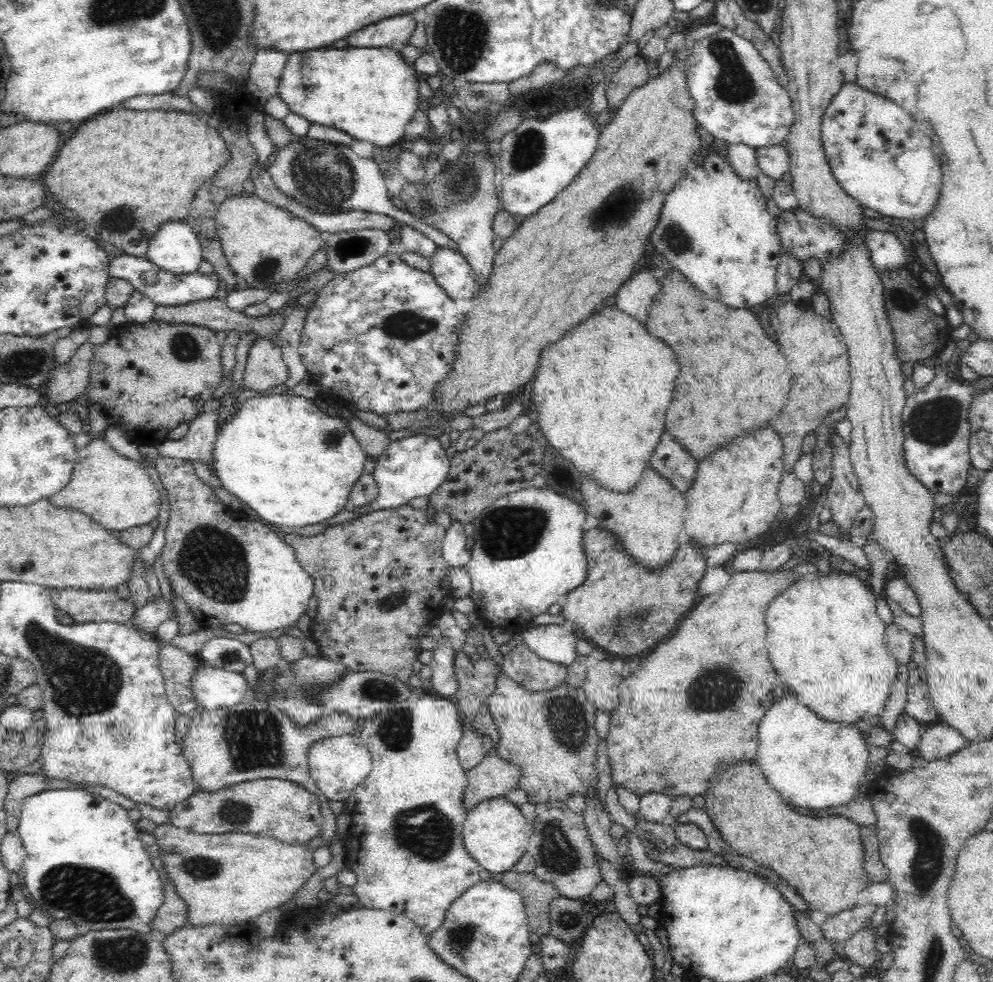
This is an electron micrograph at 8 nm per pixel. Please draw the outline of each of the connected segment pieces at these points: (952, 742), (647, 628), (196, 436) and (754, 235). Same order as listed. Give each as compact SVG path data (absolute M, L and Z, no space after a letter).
M946 722L926 725L918 744L918 752L928 763L946 759L953 753L960 752L970 745L960 732L952 729Z
M599 526L597 529L583 532L582 547L584 547L586 561L584 582L564 596L565 600L560 612L564 620L573 622L577 634L588 640L594 647L604 652L618 654L623 660L628 660L662 642L676 628L676 624L684 616L682 612L692 608L696 598L697 582L704 576L704 555L700 553L702 548L686 539L684 530L679 536L679 547L675 557L663 569L655 571L648 571L632 557L628 557L624 549L618 545L616 537Z
M210 398L203 406L202 414L198 414L189 423L188 432L183 438L167 438L157 446L160 456L201 462L206 464L212 477L216 478L213 470L213 450L219 430L216 422L218 408L218 399Z
M723 150L706 152L704 165L687 168L672 194L668 194L660 220L651 236L652 246L700 292L732 308L752 308L774 296L775 275L781 262L777 220L767 210L767 199L757 181L738 177Z

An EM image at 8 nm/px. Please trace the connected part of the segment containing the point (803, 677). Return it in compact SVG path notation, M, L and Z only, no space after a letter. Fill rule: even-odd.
M832 571L827 575L822 574L821 577L817 577L817 574L813 576L804 576L798 582L794 583L788 590L785 590L780 596L776 596L772 600L772 604L768 606L766 615L766 624L768 630L768 650L770 650L770 660L776 668L776 672L784 678L784 686L786 689L794 694L798 701L800 701L808 709L812 710L819 718L822 718L825 722L834 722L835 724L845 724L855 726L862 720L867 721L873 717L879 717L884 708L886 708L886 701L890 698L890 692L892 692L892 686L896 683L898 674L898 663L896 658L888 652L885 645L885 630L887 624L876 614L876 602L878 597L872 594L872 590L869 585L863 581L860 581L858 577L854 575L848 575L846 573L836 573Z

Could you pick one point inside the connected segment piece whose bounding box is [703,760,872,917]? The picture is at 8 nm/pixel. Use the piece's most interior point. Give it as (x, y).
(823, 859)

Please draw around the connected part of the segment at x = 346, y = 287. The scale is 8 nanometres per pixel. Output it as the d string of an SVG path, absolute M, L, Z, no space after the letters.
M386 253L370 266L358 268L353 272L334 275L333 280L323 286L315 301L304 314L304 328L302 328L300 356L309 374L320 386L320 391L328 397L350 400L355 410L373 412L374 414L387 416L394 412L413 412L414 410L430 409L435 402L435 388L451 373L455 364L455 353L460 348L460 328L463 314L458 309L457 302L453 301L444 289L435 282L430 272L422 272L416 268L410 268L398 254Z

